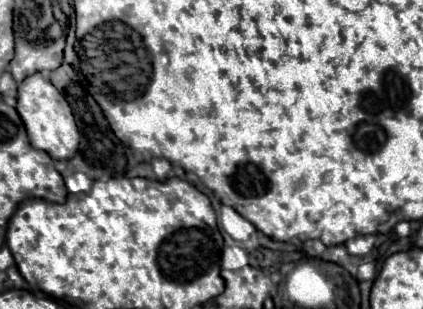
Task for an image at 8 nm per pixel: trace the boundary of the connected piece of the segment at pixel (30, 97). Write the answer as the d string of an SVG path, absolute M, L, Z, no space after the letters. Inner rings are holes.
M42 73L30 75L22 83L18 83L18 105L16 105L18 115L24 121L24 127L28 131L28 139L32 147L46 151L52 159L70 159L74 157L78 149L78 127L72 115L72 109L64 95L48 81L42 77Z

